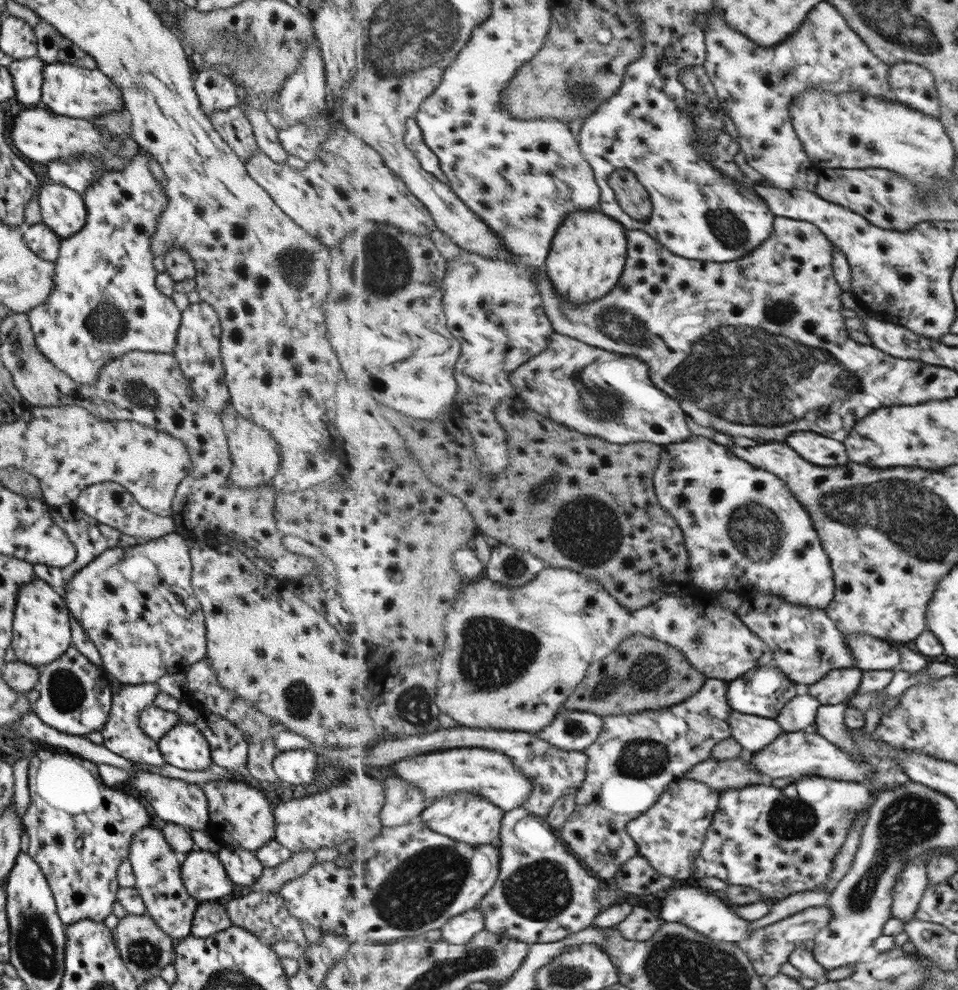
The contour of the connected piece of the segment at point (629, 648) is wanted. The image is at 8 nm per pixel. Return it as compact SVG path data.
M634 634L622 640L609 657L589 665L575 696L565 708L579 708L607 717L619 713L641 713L649 709L667 708L697 694L706 683L706 676L677 648L655 637Z

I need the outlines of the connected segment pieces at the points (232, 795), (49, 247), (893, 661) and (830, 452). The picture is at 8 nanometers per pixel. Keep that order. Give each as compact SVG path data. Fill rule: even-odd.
M227 780L208 781L201 784L207 799L208 824L205 830L222 846L254 851L274 840L274 818L272 807L261 792L249 788L245 783Z
M32 224L21 230L27 248L43 260L54 262L58 257L60 238L46 225Z
M851 633L845 637L856 658L856 667L862 671L899 669L902 656L893 643L865 633Z
M813 431L793 433L785 442L805 460L821 467L837 467L850 464L844 441L821 436Z

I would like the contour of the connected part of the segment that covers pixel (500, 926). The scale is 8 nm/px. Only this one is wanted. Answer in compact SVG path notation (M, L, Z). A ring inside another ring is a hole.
M524 806L506 812L502 824L502 834L500 835L497 846L499 846L501 851L500 875L495 886L489 891L489 894L483 897L483 900L481 900L477 906L477 909L481 909L486 916L486 930L495 934L501 933L501 936L513 938L519 942L527 943L530 946L531 944L537 943L557 943L567 939L571 934L577 934L594 926L596 918L604 911L600 901L600 892L603 884L595 878L594 874L592 876L589 874L589 869L586 867L586 864L569 850L569 846L567 846L561 839L559 833L547 822L546 818L532 813L530 809L526 809Z

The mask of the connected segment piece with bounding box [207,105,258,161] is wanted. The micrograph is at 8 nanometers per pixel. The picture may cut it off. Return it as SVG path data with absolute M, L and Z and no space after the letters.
M237 105L227 111L207 114L207 118L215 132L239 157L239 160L247 160L254 150L258 150L248 118Z

